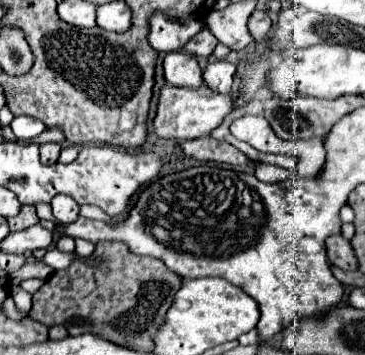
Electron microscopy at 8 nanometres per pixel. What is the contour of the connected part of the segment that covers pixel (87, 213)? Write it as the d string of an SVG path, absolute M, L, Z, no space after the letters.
M94 205L81 206L79 215L90 219L103 220L114 225L114 219L110 218L101 208Z

